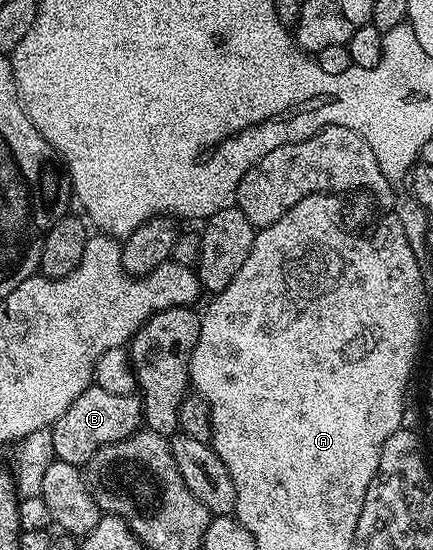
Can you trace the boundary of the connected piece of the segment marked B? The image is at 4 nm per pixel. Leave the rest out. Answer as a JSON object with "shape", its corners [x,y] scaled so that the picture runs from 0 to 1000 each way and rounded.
{"shape":[[[210,700],[199,711],[182,715],[182,722],[164,729],[155,751],[145,751],[145,758],[136,758],[122,769],[118,802],[125,829],[148,842],[203,844],[208,831],[229,815],[303,795],[328,769],[326,729],[314,716],[247,715],[247,707]]]}

